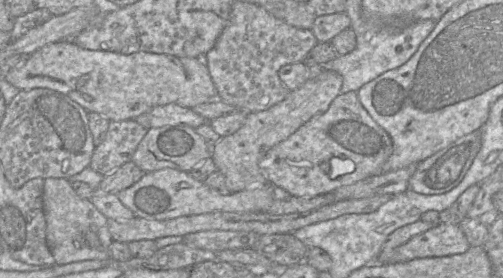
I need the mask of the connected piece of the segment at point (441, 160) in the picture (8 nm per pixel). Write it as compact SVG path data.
M481 131L467 134L417 164L409 189L425 195L449 192L463 180L482 143Z

